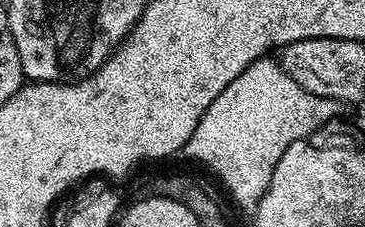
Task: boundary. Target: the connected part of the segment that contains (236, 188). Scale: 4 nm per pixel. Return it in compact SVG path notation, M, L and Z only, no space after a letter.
M265 56L251 62L246 72L242 72L242 76L230 80L222 96L218 96L218 100L214 100L214 104L206 108L202 120L198 120L198 128L194 128L194 136L190 136L190 140L185 144L183 153L189 154L194 161L209 166L220 177L220 182L228 189L229 196L242 209L251 211L262 200L270 184L270 176L274 176L274 168L278 160L282 160L286 148L290 148L290 144L295 142L311 139L312 133L322 129L327 122L334 121L340 110L341 103L322 96L314 96L314 92L306 92L306 88L290 80L290 76L282 69L279 61Z

